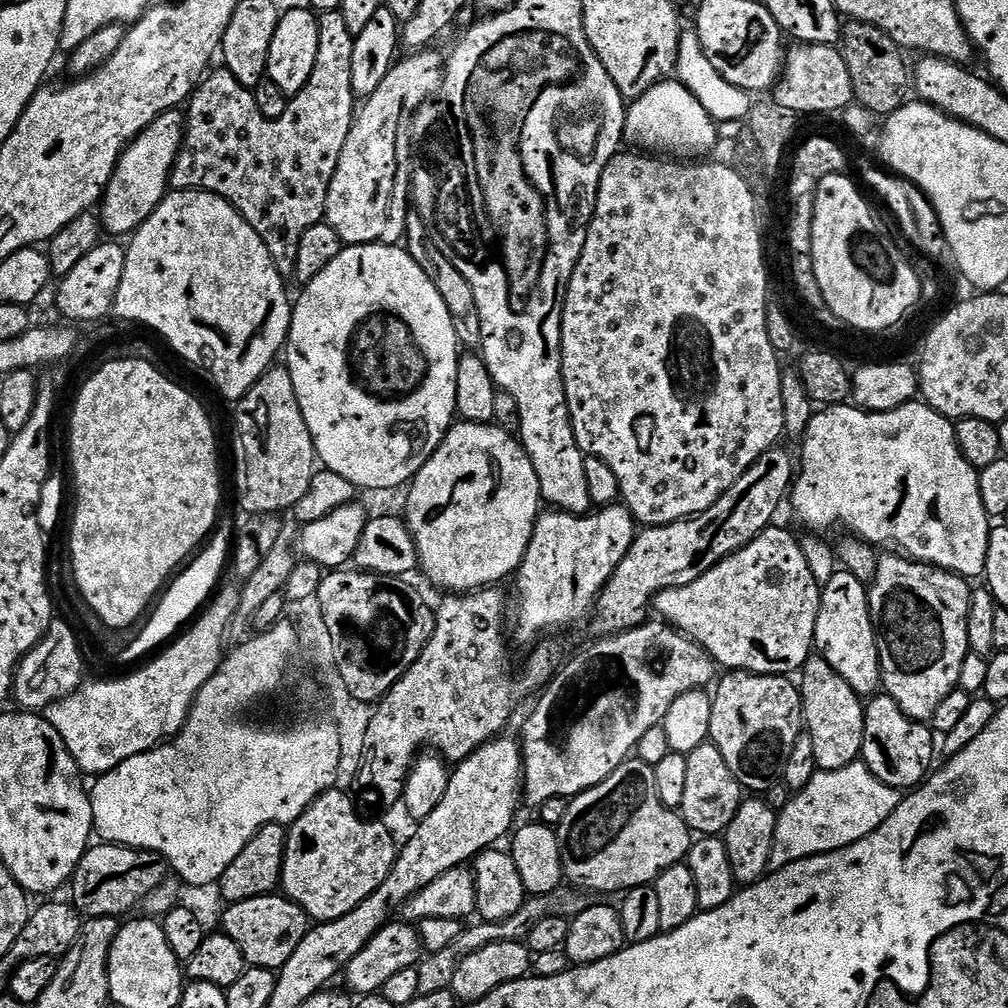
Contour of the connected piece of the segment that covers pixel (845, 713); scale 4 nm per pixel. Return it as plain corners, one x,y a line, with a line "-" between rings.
813,654
804,663
798,676
800,701
804,707
806,734
814,746
814,758
817,769
823,771
840,770
861,759
864,742
865,701
826,662
823,656

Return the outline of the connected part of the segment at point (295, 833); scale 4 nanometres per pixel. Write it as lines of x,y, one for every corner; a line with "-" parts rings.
329,790
310,805
301,816
293,820
287,829
288,841
284,847
284,865
280,875
283,895
293,900
296,905
313,921
323,922
325,920
337,920
342,914
350,914
390,874
398,855
398,847
386,825
382,822
371,824
363,820
356,813
356,804
344,792

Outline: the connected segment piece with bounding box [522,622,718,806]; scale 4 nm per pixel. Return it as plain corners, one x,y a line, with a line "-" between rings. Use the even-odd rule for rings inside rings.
645,622
627,632
597,639
597,644
578,653
565,668
563,665
539,693
536,708
540,712
529,714
522,739
522,796
525,801
539,806
550,802
550,798
571,798
598,786
633,755
639,740
651,727
663,725
676,698
688,691
707,689
717,679
716,659
703,646
677,632
667,622
652,623

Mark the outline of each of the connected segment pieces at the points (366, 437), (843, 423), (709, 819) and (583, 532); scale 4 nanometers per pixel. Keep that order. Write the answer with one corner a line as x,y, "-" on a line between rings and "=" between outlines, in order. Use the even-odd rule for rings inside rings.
353,244
341,247
338,258
334,258
334,262
330,262
330,266
322,270
322,274
307,281
303,288
304,293
298,298
295,297
292,309
292,325
288,331
286,345
286,367
290,376
294,378
294,394
298,394
302,418
306,418
306,426
310,426
319,463
329,472
342,474
342,478
346,478
346,482
350,482
358,490
402,486
415,480
422,466
444,441
444,436
452,427
457,415
456,383
462,347
456,340
450,310
436,289
433,277
425,272
403,247
395,244
=
845,402
835,406
825,407
817,411
809,422
808,429
802,437
804,453
798,456
798,475
790,489
790,504
796,511
796,516
802,523
816,534
824,534
827,528
835,524
841,524
851,535
859,536
861,540
867,540
873,546
880,544
897,544
897,549
903,550
911,559
925,564
934,564
938,568
945,568
948,572
955,572
965,578
978,578
984,576
986,566
986,550
988,549
988,533
990,531
990,515
983,505
980,493
980,472
972,467
970,461
964,457
964,451
956,441
956,424
948,420
942,414
938,414
929,404
913,402
903,404
894,410
885,412
869,412
867,408
853,406
=
707,742
698,746
687,758
686,795
683,796
678,811
693,833
700,836
720,836
727,832
730,822
734,822
734,814
738,814
742,803
742,789
738,778
730,770
730,766
726,766
722,750
718,750
714,743
=
617,502
601,512
591,514
573,514
559,510
548,510
548,513
537,519
528,536
528,548
519,568
514,573
516,580
516,634
522,640
535,641
539,632
556,632
559,628
568,628
576,624
584,615
593,611
596,597
614,574
614,570
626,558
634,542
638,525
631,509

